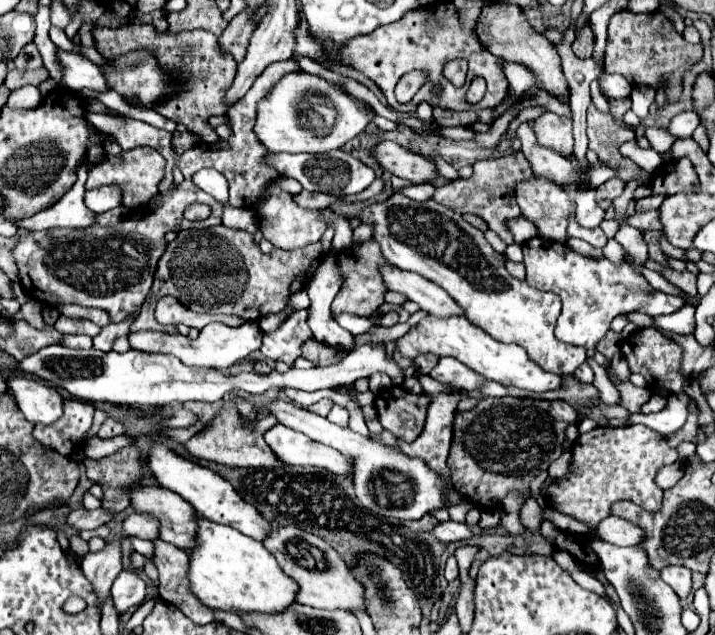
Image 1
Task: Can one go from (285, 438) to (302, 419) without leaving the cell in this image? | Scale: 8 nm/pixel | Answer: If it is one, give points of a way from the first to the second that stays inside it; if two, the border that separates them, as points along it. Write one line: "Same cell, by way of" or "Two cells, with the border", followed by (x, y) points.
Two cells, with the border (277, 423), (283, 424), (285, 427), (289, 427), (289, 429), (305, 433), (305, 435), (308, 435), (315, 441), (331, 446), (344, 455)

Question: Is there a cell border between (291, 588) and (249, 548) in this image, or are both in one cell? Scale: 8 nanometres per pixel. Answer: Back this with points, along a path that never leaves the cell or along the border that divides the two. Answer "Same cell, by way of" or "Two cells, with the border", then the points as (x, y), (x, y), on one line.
Same cell, by way of (269, 571)

